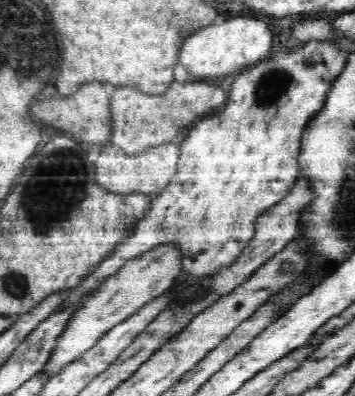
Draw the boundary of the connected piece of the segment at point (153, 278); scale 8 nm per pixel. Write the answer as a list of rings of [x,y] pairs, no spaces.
[[[173,242],[156,245],[147,252],[128,260],[113,276],[108,276],[103,284],[80,302],[75,310],[67,330],[59,336],[57,344],[47,364],[43,366],[43,373],[49,376],[57,375],[66,368],[72,360],[78,359],[99,340],[103,333],[110,331],[116,324],[123,322],[132,313],[136,313],[144,304],[158,297],[178,282],[182,272],[181,249]]]

